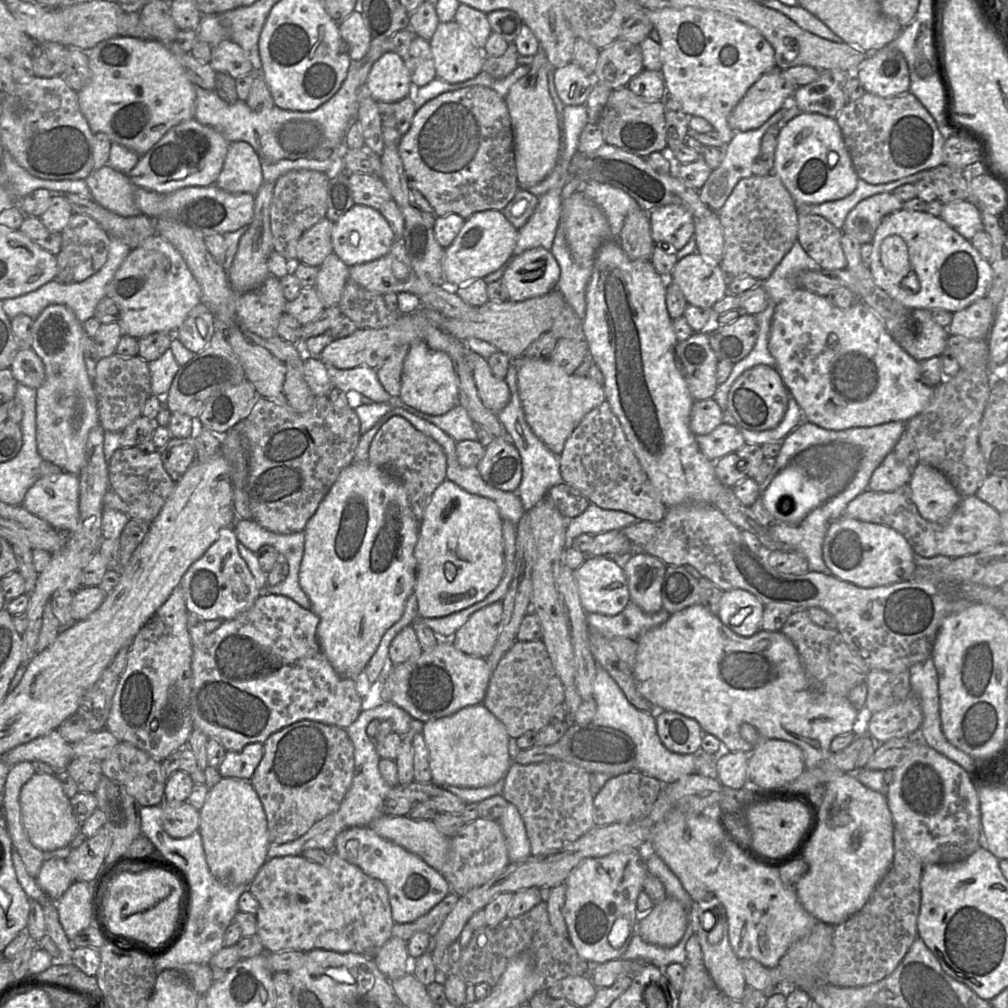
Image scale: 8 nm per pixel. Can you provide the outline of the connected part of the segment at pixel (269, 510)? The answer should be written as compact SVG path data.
M260 396L250 414L243 420L248 474L245 492L248 496L252 519L263 528L278 534L304 531L308 520L337 480L340 472L354 462L361 437L358 415L351 407L336 410L328 396L315 396L311 408L298 412Z

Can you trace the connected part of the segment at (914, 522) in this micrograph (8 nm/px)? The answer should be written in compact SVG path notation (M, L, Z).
M909 483L893 492L875 492L867 489L847 505L844 516L863 522L889 526L899 532L923 557L944 555L951 558L972 555L987 547L1002 543L1000 513L976 495L962 497L949 520L944 524L927 521L912 499Z

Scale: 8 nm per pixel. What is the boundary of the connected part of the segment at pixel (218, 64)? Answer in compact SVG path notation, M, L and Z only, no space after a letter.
M230 39L212 47L209 64L216 72L226 72L234 79L253 73L252 64L244 51Z

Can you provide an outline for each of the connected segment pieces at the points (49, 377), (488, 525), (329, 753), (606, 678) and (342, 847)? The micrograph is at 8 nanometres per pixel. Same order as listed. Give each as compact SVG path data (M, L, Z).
M62 304L47 306L32 327L32 349L42 359L46 373L43 384L37 388L38 452L43 460L76 475L79 475L85 461L89 433L100 423L95 389L84 360L82 333L82 322Z
M444 480L434 491L420 522L419 538L414 548L416 558L416 582L414 593L418 602L420 618L439 618L466 609L486 598L499 584L505 570L504 542L502 535L503 519L494 501L489 498L468 493L451 480Z
M301 720L271 734L263 743L263 757L249 780L262 803L269 843L283 844L305 834L311 826L335 811L346 796L354 774L354 747L346 729Z
M597 667L594 680L593 698L597 705L592 724L609 727L626 734L635 744L636 758L634 771L644 773L660 780L663 784L673 783L680 778L697 774L695 763L697 755L677 754L669 751L661 742L656 727L656 718L635 708L626 698L615 680L602 667Z
M355 826L342 831L335 839L334 852L359 867L366 875L383 882L388 891L395 923L412 922L430 911L448 893L446 879L419 856L380 837L368 826Z

